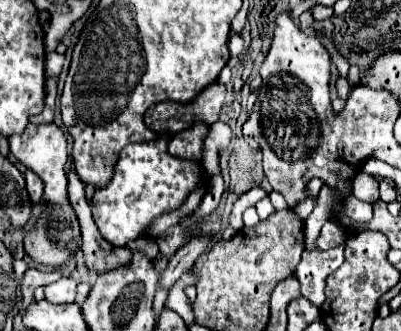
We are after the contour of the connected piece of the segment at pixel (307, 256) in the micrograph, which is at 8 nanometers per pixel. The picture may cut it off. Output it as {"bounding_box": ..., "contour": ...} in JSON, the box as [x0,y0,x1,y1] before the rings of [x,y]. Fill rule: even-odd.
{"bounding_box":[296,245,344,309],"contour":[[[344,245],[330,249],[330,251],[304,251],[302,261],[296,269],[296,279],[302,285],[302,297],[308,297],[312,305],[320,309],[324,303],[324,287],[326,277],[336,271],[344,261]]]}

